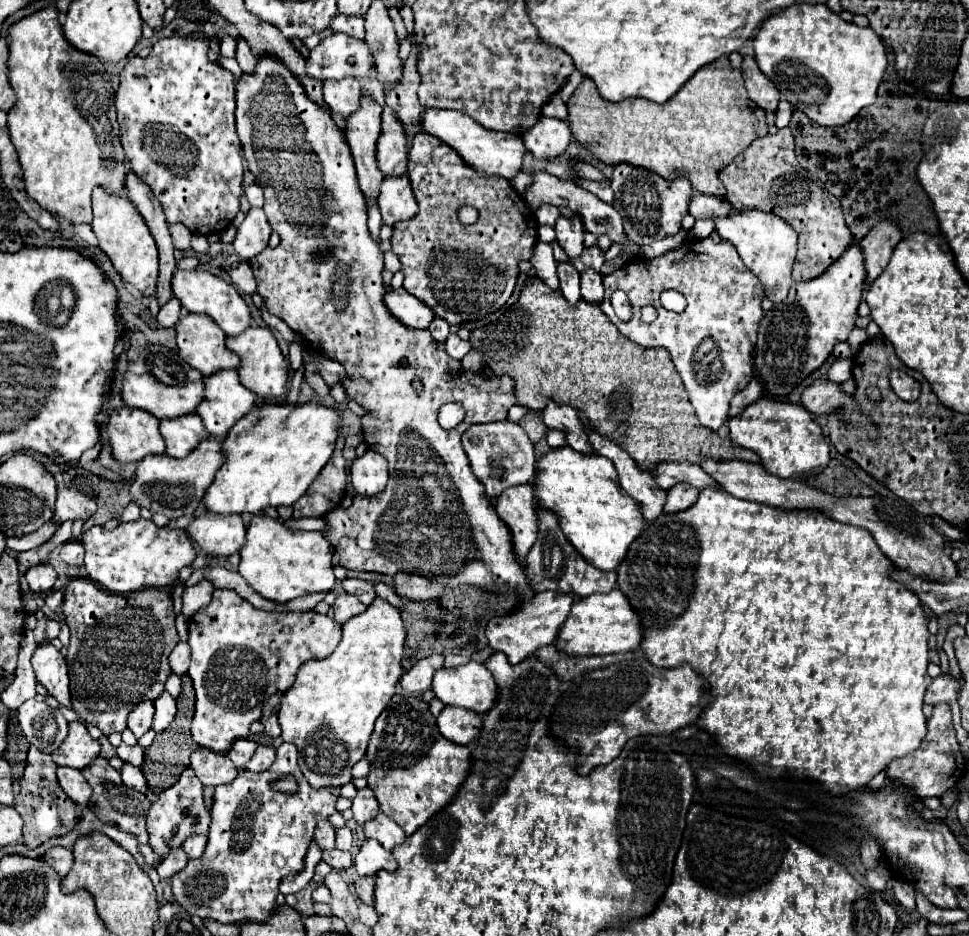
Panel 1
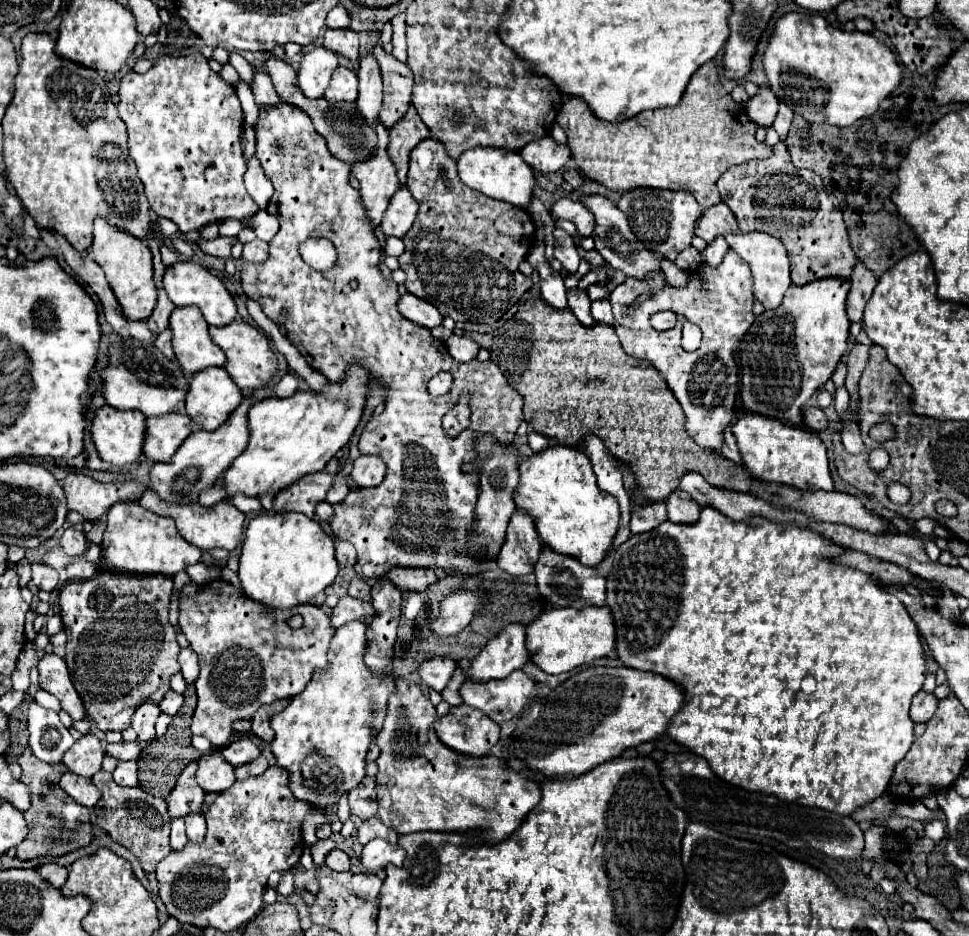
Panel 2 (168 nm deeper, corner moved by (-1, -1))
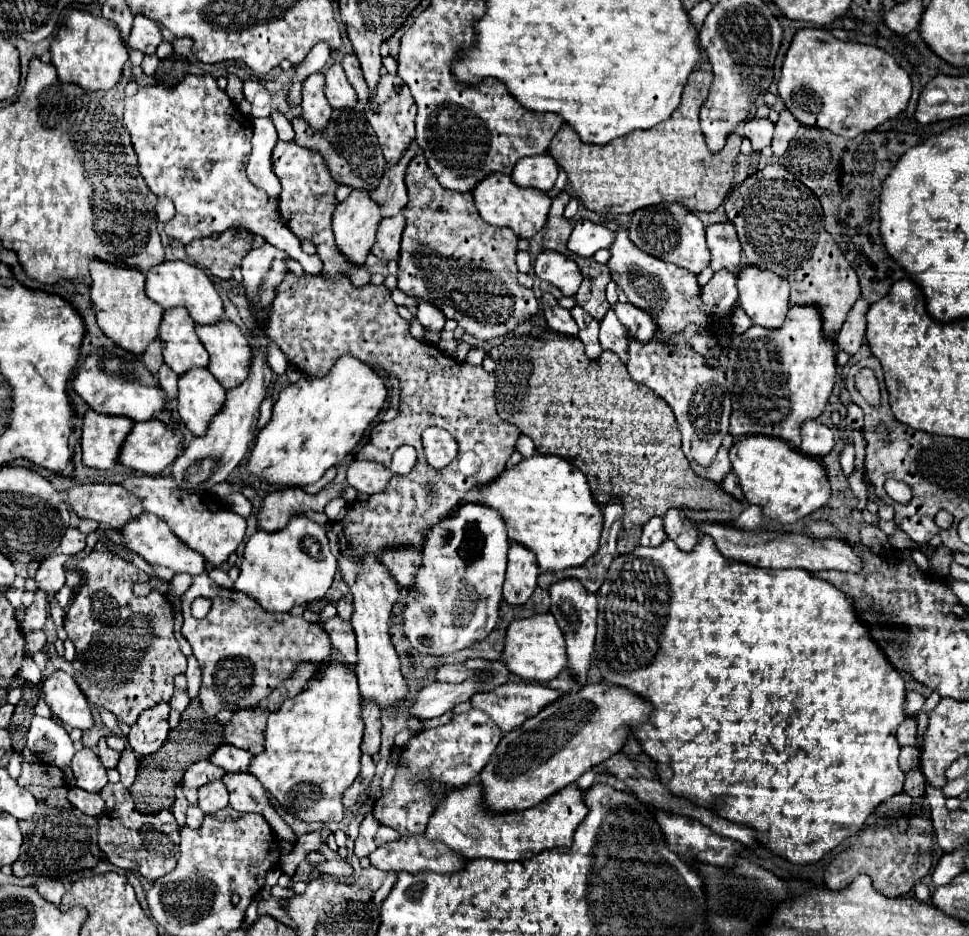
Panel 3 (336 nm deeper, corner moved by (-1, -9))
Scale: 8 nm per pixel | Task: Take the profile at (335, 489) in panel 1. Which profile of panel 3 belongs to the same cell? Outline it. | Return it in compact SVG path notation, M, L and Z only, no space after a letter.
M284 489L284 491L270 491L262 497L258 509L258 529L262 531L280 531L288 519L300 511L324 511L324 497L322 495L308 495L302 489Z

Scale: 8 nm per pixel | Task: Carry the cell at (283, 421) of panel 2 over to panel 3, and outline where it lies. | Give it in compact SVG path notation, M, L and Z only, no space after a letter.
M352 355L340 357L326 377L308 377L308 375L300 377L296 383L280 391L280 397L274 403L270 423L258 433L254 441L252 455L246 461L246 471L256 477L268 479L270 483L298 485L298 487L316 483L326 469L338 465L348 453L354 451L354 447L362 441L370 423L382 411L386 397L388 391L382 377Z

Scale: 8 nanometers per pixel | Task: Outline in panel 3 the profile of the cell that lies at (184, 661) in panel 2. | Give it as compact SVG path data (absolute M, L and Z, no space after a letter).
M188 657L188 669L186 669L186 679L188 679L188 693L192 699L198 697L200 691L200 665L194 657Z

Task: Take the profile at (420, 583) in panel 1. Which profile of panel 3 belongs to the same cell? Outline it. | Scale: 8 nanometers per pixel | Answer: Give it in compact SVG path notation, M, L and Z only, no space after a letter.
M400 545L398 549L388 549L388 553L382 553L380 561L400 587L410 587L418 571L420 551L414 545Z

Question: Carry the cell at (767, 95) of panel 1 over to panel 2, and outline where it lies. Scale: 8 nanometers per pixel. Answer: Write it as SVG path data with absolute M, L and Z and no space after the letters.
M760 85L758 93L746 101L748 117L758 123L760 127L770 127L778 111L778 99L770 87Z

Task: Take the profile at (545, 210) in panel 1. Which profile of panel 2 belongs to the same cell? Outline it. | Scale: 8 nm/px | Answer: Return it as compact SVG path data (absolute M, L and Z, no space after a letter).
M562 197L558 201L554 201L552 209L550 209L550 215L554 221L572 221L578 229L580 229L580 235L592 235L594 231L594 217L592 213L578 201L574 199L568 199L568 197Z

